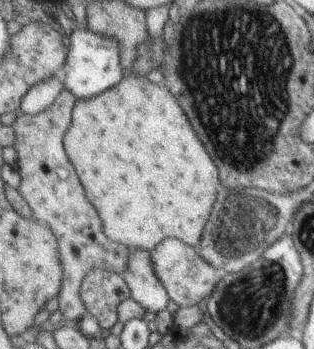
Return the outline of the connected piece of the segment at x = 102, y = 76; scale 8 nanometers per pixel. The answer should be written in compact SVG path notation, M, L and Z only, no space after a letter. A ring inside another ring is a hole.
M78 25L69 40L69 55L62 81L78 99L89 99L117 85L123 78L121 44L116 37L94 32Z

